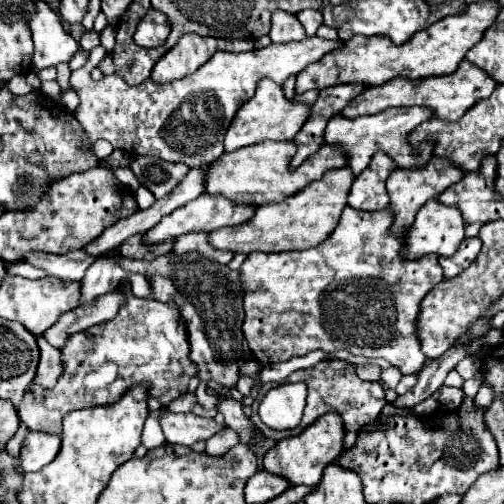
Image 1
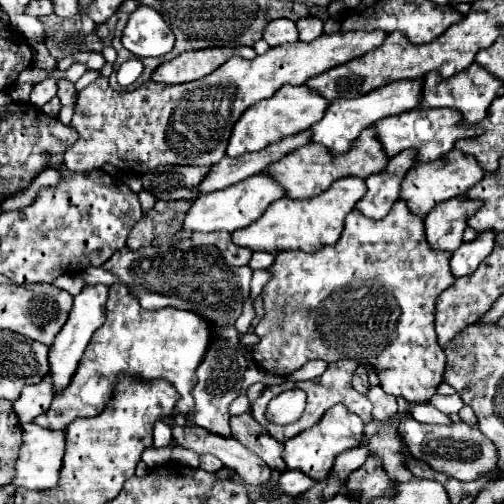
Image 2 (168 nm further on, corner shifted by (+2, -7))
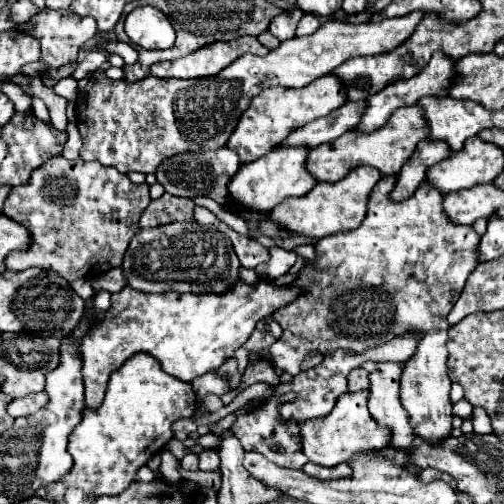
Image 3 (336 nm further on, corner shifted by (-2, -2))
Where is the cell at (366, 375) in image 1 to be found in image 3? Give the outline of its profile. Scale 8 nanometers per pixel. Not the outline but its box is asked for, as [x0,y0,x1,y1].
[347,369,369,393]

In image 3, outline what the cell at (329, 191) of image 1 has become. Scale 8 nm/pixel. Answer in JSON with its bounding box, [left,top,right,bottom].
[273,167,381,239]

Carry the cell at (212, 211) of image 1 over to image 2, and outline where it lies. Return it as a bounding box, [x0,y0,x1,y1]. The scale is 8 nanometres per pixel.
[183,174,285,232]

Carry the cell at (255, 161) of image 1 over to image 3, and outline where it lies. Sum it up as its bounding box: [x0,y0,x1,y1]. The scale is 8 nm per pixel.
[307,105,429,183]

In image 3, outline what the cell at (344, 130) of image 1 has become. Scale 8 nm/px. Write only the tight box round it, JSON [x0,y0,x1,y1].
[419,97,493,153]

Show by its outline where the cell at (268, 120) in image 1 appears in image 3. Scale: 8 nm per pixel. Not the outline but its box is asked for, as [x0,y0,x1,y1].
[227,75,347,163]

